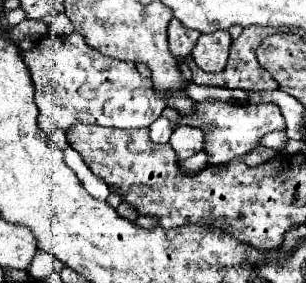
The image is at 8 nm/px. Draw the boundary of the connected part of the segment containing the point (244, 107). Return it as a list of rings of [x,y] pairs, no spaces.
[[[202,101],[192,105],[192,115],[180,115],[178,125],[200,127],[204,131],[204,151],[210,165],[228,163],[234,157],[242,157],[258,147],[258,139],[270,131],[282,131],[284,117],[276,105],[262,103],[224,103],[224,101]]]

